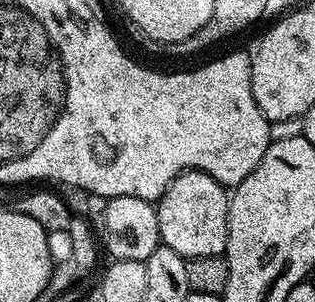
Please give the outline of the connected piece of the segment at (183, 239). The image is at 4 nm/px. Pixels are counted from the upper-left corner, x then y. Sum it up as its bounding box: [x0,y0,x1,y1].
[156,169,230,257]

